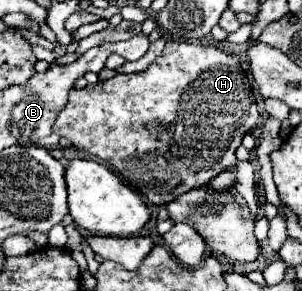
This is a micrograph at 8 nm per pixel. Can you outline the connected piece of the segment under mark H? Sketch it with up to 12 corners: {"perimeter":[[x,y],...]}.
{"perimeter":[[168,40],[54,122],[152,204],[236,168],[240,58]]}

